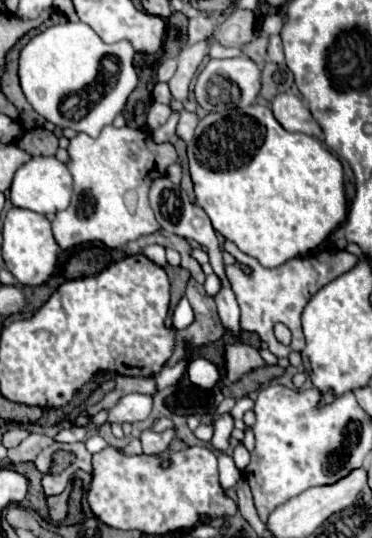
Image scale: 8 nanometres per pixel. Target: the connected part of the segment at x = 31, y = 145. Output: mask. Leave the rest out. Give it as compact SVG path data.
M45 128L25 132L17 140L17 146L23 148L25 152L29 152L31 156L55 156L55 152L59 148L57 136L51 130L45 130Z

